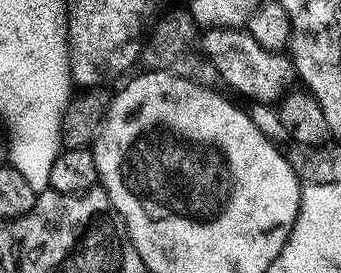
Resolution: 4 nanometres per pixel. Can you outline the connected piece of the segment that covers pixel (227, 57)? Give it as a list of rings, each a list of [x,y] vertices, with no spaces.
[[[213,27],[206,33],[209,34],[206,37],[204,34],[201,41],[204,54],[216,66],[220,80],[225,80],[235,92],[245,97],[257,96],[253,98],[261,103],[277,103],[290,92],[288,89],[293,81],[295,85],[298,80],[297,70],[284,52],[273,53],[264,49],[249,32]]]

